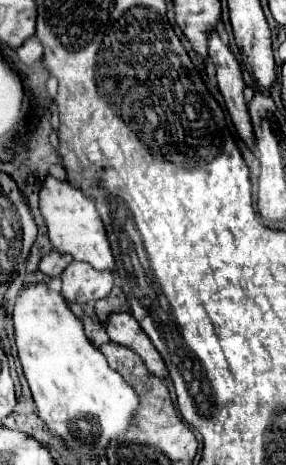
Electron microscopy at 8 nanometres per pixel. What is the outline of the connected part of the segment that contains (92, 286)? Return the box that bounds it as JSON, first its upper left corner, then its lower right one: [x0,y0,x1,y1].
[61,261,113,303]

